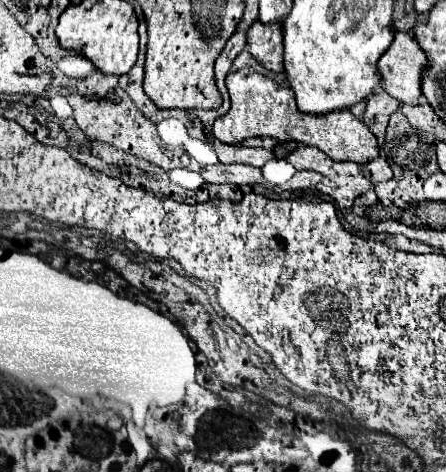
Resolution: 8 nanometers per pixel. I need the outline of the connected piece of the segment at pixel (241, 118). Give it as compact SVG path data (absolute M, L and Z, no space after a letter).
M253 69L233 71L225 79L231 109L227 115L219 117L213 125L213 135L223 143L241 143L249 137L273 137L279 141L299 141L321 149L333 161L355 161L367 165L379 155L375 137L363 121L359 121L351 111L335 111L325 115L301 113L295 105L295 93L291 87L283 87Z

